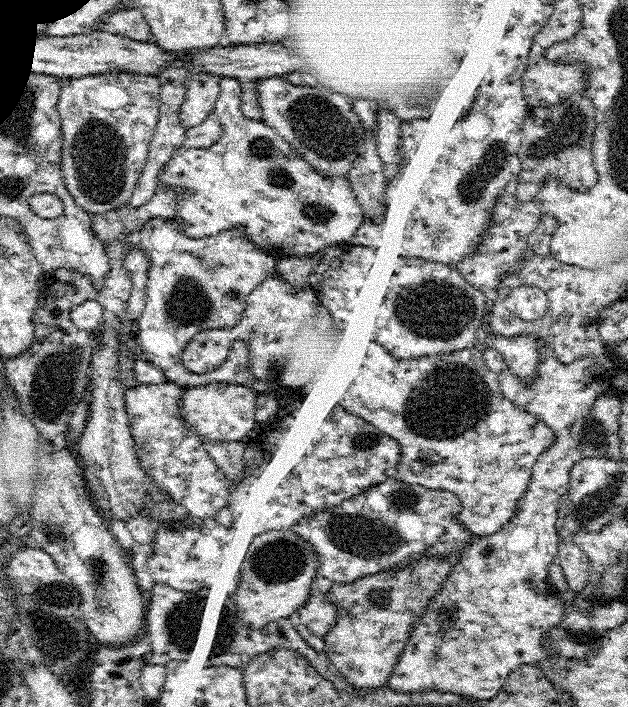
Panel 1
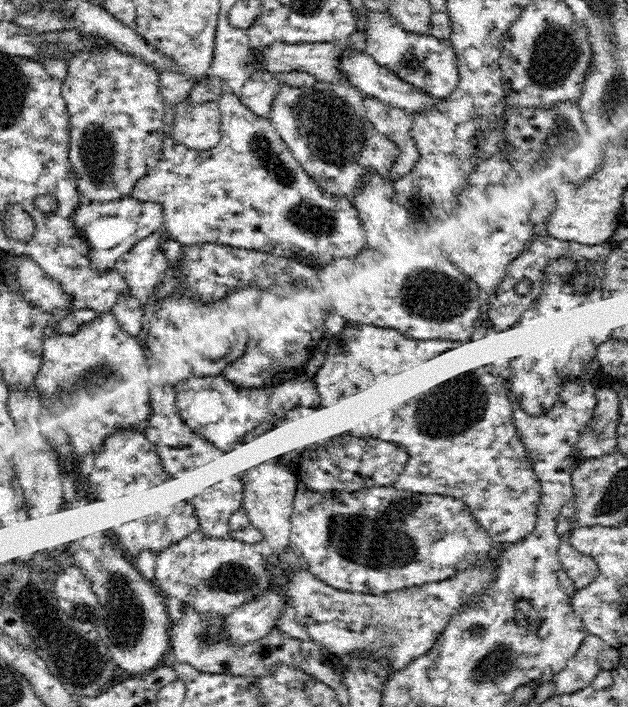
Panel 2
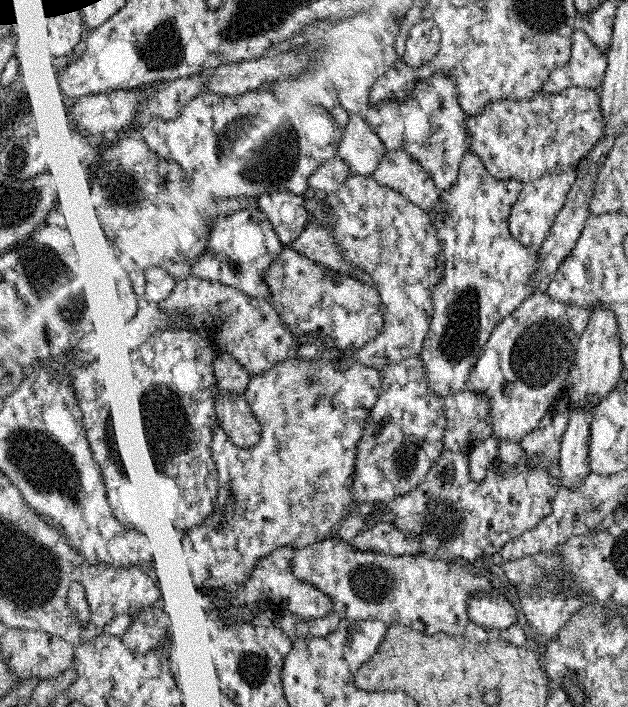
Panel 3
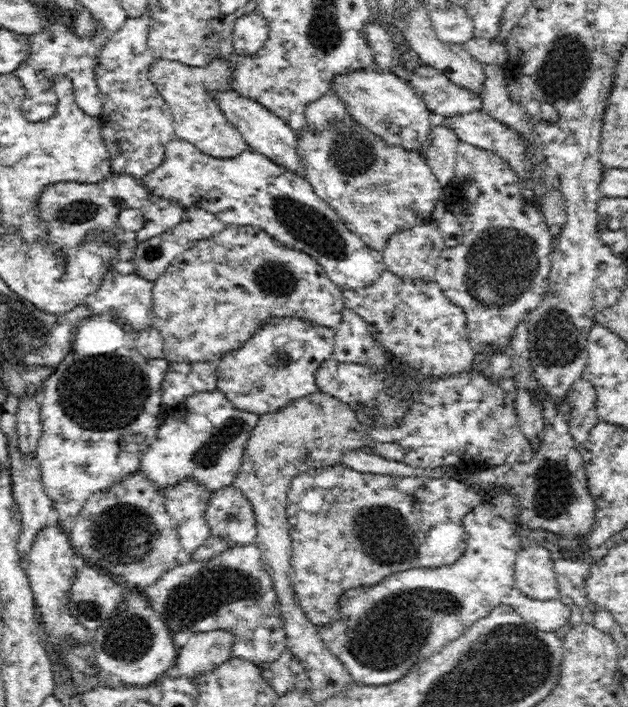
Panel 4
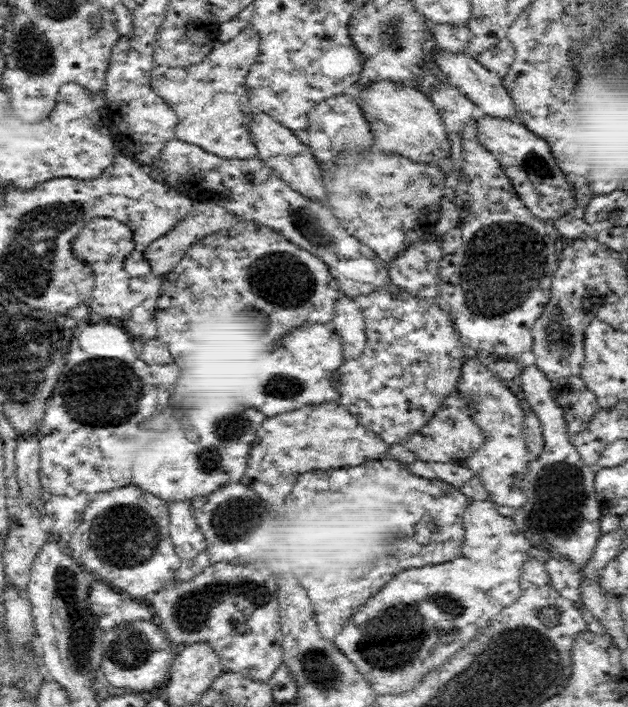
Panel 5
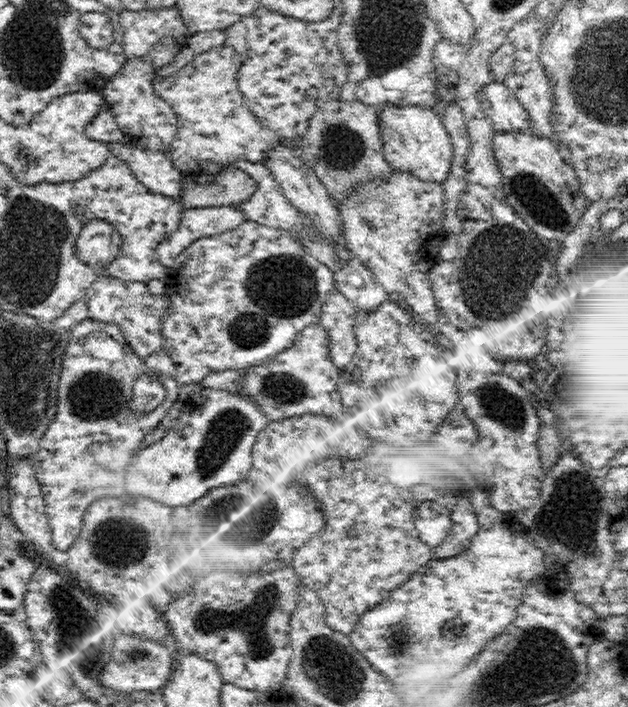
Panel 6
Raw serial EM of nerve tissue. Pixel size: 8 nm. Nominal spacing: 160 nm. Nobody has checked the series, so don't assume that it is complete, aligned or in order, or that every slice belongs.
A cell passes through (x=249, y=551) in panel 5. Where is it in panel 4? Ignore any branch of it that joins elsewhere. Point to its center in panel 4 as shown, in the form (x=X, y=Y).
(x=231, y=517)

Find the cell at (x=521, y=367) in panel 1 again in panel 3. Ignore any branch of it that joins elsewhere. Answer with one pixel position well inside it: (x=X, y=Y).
(x=432, y=597)

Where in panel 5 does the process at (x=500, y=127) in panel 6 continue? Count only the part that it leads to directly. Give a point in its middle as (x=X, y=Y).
(x=487, y=90)

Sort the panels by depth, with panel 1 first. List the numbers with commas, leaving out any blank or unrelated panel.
1, 2, 3, 4, 5, 6

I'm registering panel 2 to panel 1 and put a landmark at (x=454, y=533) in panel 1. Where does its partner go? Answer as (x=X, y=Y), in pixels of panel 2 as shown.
(x=455, y=539)

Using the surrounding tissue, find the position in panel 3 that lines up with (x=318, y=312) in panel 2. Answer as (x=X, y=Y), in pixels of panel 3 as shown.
(x=369, y=342)

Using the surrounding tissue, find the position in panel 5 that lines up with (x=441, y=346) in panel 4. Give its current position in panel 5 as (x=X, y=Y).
(x=441, y=346)

